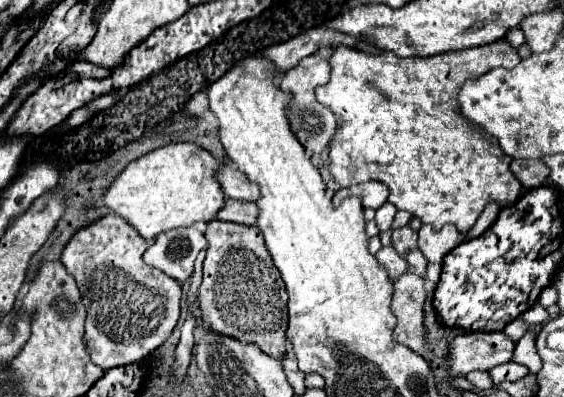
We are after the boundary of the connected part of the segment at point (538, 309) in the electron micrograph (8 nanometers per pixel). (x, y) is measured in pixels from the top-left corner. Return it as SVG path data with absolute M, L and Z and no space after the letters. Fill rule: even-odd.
M536 302L534 306L530 306L526 310L526 314L522 314L522 318L528 322L528 324L538 324L538 322L544 322L548 318L548 312Z

